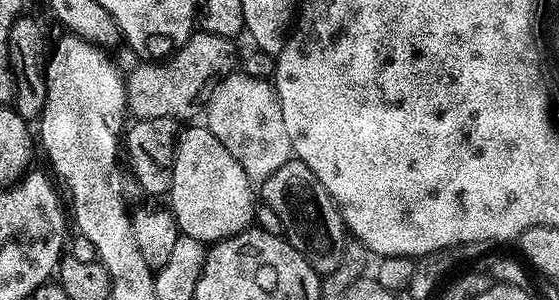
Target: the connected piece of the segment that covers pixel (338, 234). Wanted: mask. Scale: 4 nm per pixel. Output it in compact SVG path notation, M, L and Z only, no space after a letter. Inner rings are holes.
M291 157L276 173L261 180L260 199L271 207L280 217L284 238L314 266L319 276L325 277L340 265L344 249L348 242L346 224L342 221L342 212L334 198L320 185L316 173L308 169L297 157Z

